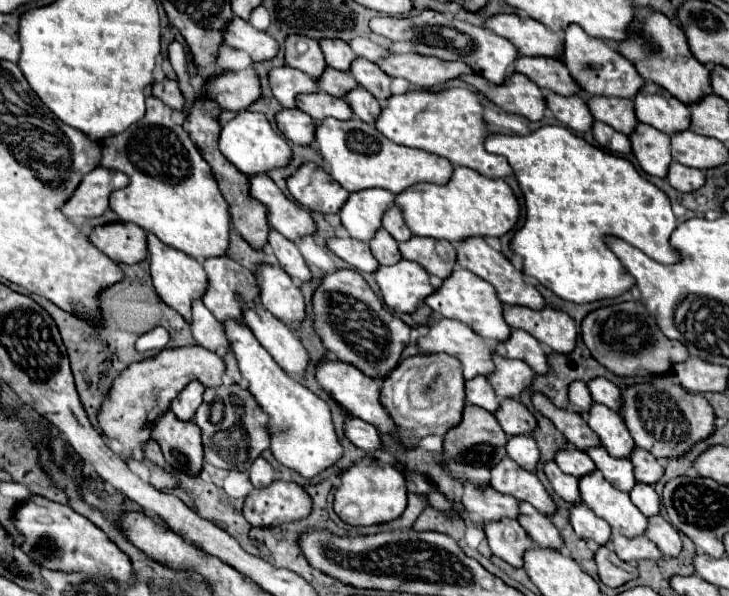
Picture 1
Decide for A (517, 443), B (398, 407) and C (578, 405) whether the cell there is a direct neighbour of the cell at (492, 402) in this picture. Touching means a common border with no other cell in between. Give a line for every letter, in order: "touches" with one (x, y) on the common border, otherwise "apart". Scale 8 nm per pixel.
A: apart
B: touches (465, 391)
C: apart

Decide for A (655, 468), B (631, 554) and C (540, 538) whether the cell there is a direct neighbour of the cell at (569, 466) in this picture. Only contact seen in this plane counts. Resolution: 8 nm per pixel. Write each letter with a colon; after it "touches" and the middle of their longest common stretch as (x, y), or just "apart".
A: apart
B: apart
C: apart

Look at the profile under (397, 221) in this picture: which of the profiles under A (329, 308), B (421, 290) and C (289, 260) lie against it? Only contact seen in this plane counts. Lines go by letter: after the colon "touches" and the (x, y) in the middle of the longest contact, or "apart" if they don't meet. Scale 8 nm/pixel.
A: apart
B: apart
C: apart

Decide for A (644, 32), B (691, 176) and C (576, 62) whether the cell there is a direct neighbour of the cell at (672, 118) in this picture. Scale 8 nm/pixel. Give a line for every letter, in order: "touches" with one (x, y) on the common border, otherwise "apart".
A: touches (668, 92)
B: apart
C: touches (639, 90)

